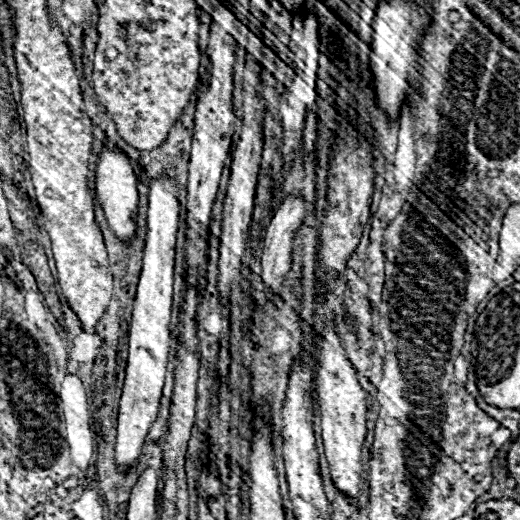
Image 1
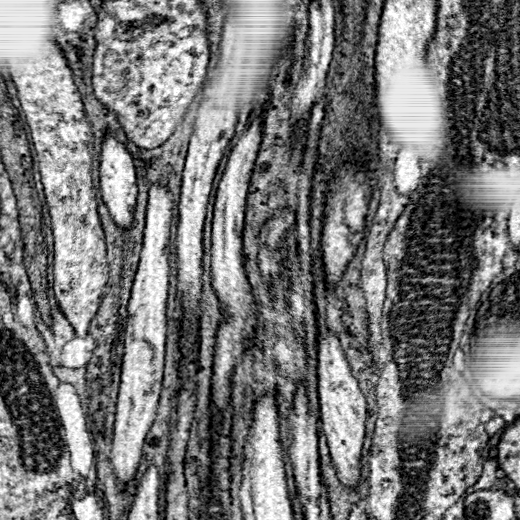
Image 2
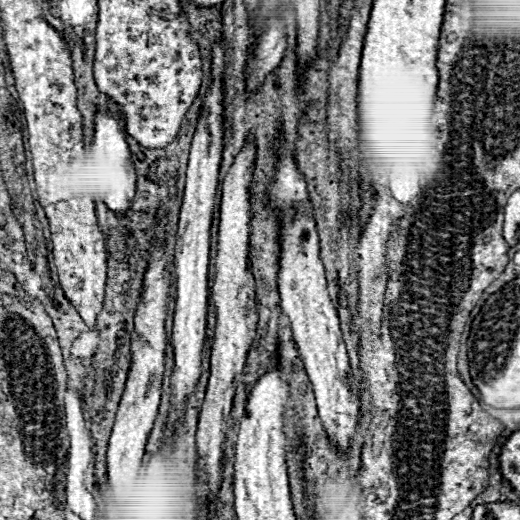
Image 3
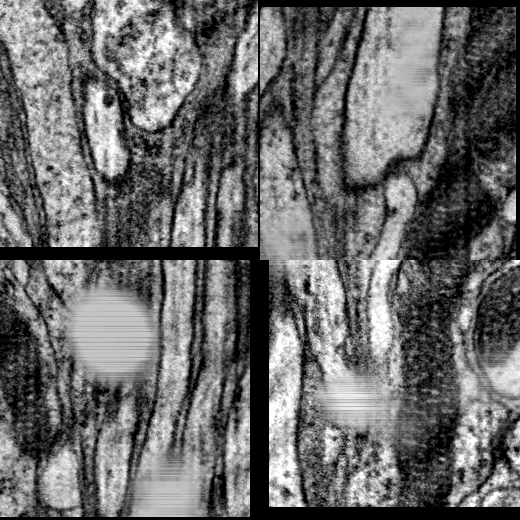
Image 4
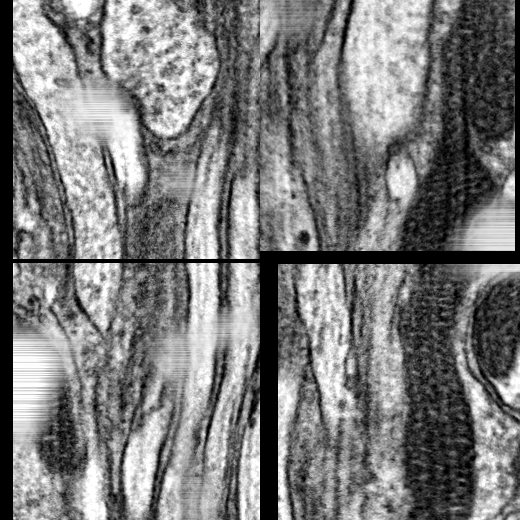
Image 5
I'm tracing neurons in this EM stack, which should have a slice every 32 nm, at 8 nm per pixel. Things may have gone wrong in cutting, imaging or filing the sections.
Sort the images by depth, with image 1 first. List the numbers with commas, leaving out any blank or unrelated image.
1, 2, 3, 5, 4

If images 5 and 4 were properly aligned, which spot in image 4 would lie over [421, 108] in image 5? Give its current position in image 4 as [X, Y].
[424, 129]

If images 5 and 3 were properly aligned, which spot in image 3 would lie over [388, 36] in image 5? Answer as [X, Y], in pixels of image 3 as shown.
[402, 56]

